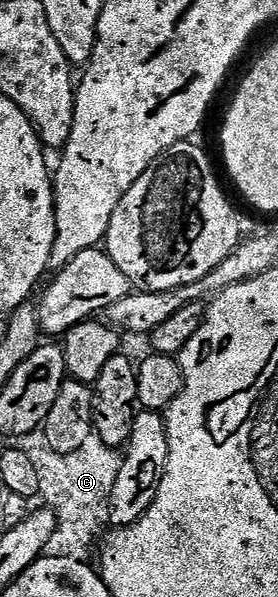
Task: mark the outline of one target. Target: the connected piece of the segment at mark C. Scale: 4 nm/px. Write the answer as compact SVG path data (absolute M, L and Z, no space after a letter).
M41 428L17 436L16 447L31 460L39 478L40 497L48 502L45 504L58 519L58 529L45 545L43 555L85 562L94 537L102 527L109 526L112 488L119 477L121 454L104 444L96 433L90 434L75 452L60 454L52 449L45 430Z

